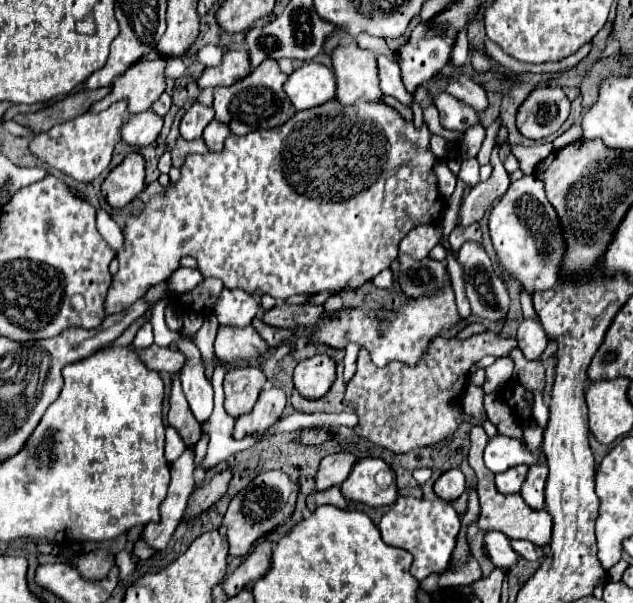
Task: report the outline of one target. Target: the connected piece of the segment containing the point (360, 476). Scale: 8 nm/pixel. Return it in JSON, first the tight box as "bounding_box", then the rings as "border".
{"bounding_box":[342,458,398,506],"border":[[[362,458],[352,468],[352,474],[342,482],[344,498],[352,502],[362,502],[366,506],[390,506],[398,498],[396,480],[386,490],[380,490],[376,484],[378,472],[392,472],[382,458]]]}

